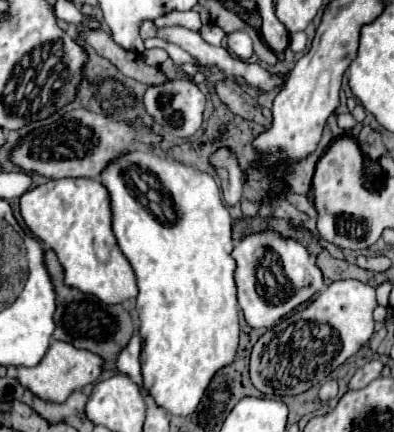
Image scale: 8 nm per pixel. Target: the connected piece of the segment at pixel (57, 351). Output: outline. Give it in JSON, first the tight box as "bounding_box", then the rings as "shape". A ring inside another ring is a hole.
{"bounding_box":[17,341,105,403],"shape":[[[53,341],[39,365],[17,369],[19,371],[17,379],[25,389],[29,389],[39,399],[45,399],[51,403],[65,403],[73,391],[83,389],[85,385],[95,383],[101,377],[103,363],[105,361],[95,353],[89,353],[85,349],[73,349],[73,345],[63,343],[63,341]]]}

